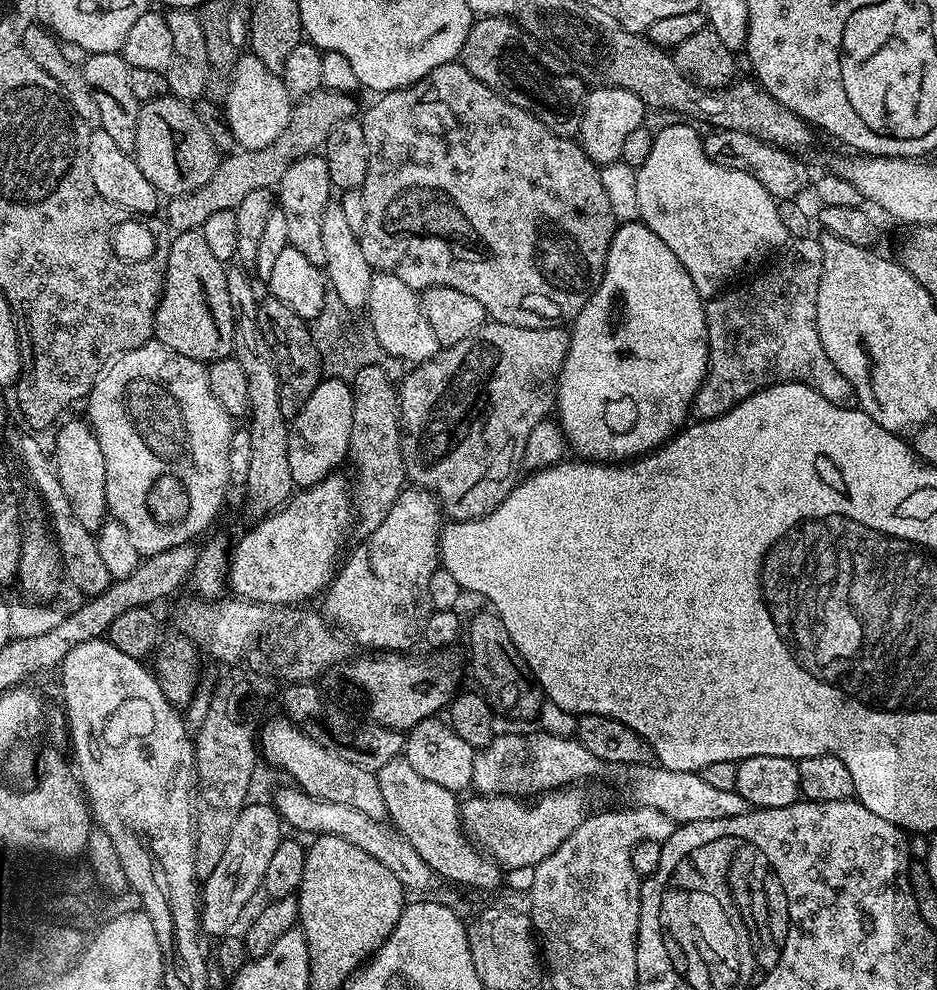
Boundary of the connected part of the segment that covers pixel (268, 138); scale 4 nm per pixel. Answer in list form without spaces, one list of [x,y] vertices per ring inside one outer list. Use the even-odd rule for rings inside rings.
[[[241,54],[238,57],[230,73],[228,96],[222,101],[222,111],[241,149],[258,150],[270,146],[270,142],[274,142],[274,138],[286,130],[293,107],[293,97],[289,96],[277,73],[262,66],[256,56]]]

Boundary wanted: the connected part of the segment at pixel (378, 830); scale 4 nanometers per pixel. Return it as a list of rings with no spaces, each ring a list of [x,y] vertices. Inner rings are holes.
[[[295,786],[280,789],[274,796],[273,807],[279,813],[285,825],[292,824],[294,827],[304,831],[312,832],[313,835],[341,836],[351,845],[356,845],[360,850],[366,851],[382,866],[386,866],[389,872],[394,874],[403,887],[412,890],[424,890],[434,881],[434,873],[426,862],[422,861],[418,852],[414,850],[404,837],[389,830],[385,823],[374,820],[362,814],[353,807],[344,806],[338,802],[326,802],[306,793]]]

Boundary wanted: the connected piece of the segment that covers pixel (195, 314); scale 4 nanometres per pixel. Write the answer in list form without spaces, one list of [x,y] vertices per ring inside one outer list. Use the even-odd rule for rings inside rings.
[[[198,230],[177,232],[168,246],[164,289],[156,307],[155,339],[186,358],[211,362],[233,355],[234,318],[226,291],[225,261],[214,258]]]

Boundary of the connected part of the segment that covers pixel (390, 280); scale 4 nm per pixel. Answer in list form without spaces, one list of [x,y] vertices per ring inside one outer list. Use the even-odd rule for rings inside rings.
[[[375,271],[371,278],[370,294],[366,305],[366,313],[370,318],[370,332],[382,348],[391,356],[402,359],[406,364],[418,365],[436,356],[440,345],[434,335],[430,324],[426,322],[425,312],[421,308],[419,293],[412,287],[406,286],[404,281],[389,272]]]

